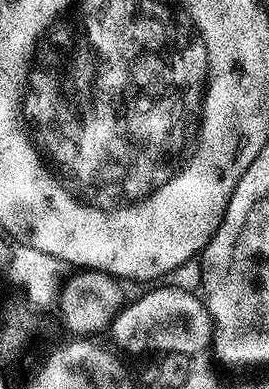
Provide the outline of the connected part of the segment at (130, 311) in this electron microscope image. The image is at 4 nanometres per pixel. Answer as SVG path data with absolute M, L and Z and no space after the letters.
M173 285L153 289L135 301L130 300L113 319L109 333L112 333L118 347L131 355L157 351L156 354L159 355L175 352L194 357L212 346L213 322L204 300L196 292L183 290L180 285Z

